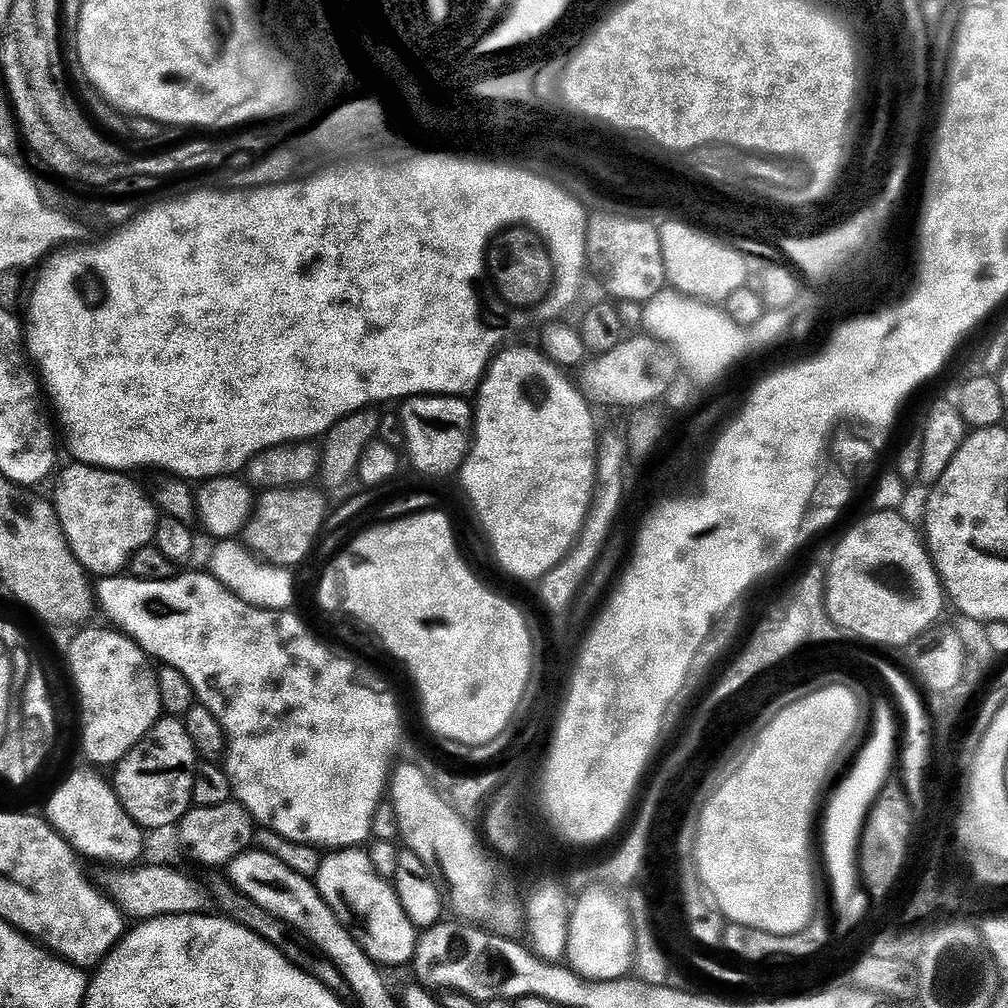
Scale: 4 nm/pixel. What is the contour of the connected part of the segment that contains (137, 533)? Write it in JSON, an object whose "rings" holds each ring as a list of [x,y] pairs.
{"rings":[[[79,462],[69,468],[56,484],[54,505],[62,530],[72,552],[84,569],[100,578],[112,578],[127,569],[137,552],[149,547],[156,538],[158,508],[151,495],[147,496],[123,472],[109,472],[107,468],[92,468]]]}

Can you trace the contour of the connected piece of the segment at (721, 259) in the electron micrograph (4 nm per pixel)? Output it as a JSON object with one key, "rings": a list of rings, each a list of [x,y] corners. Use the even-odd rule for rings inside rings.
{"rings":[[[668,220],[659,225],[660,245],[667,283],[683,296],[705,302],[726,302],[734,290],[744,287],[750,263],[736,248],[699,232],[691,223]],[[689,224],[689,225],[688,225]]]}

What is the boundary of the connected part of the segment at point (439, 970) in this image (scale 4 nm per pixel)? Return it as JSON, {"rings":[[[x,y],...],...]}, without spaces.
{"rings":[[[442,920],[434,927],[425,929],[417,939],[416,952],[412,959],[412,974],[415,981],[431,992],[446,990],[445,993],[462,994],[474,999],[479,1004],[504,997],[504,982],[498,980],[498,982],[488,984],[488,980],[484,980],[484,972],[492,972],[494,969],[494,960],[484,960],[484,964],[476,964],[476,952],[480,952],[480,948],[484,948],[484,944],[488,944],[492,932],[479,925],[471,925],[458,920],[453,921]]]}

